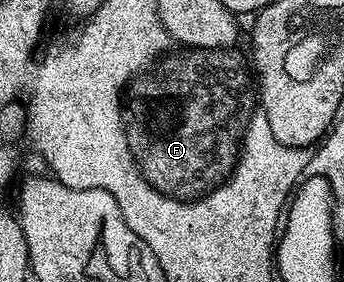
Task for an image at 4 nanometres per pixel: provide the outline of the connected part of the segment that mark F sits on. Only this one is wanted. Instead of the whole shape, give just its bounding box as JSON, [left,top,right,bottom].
[122,48,254,201]

